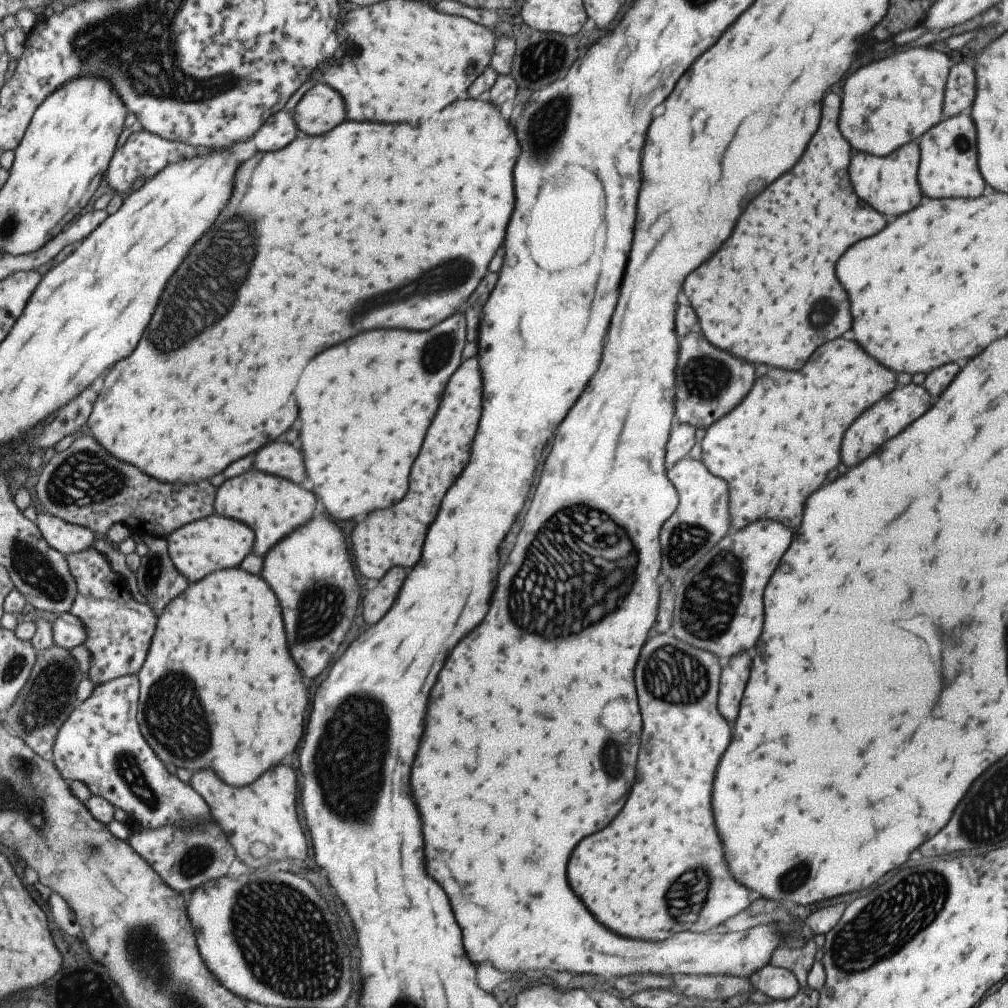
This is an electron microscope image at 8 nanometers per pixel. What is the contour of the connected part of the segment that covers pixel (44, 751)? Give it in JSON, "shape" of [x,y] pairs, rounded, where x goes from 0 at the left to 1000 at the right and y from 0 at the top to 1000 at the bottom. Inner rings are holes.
{"shape":[[[54,639],[51,643],[34,649],[35,655],[28,674],[13,694],[13,699],[5,704],[6,710],[2,719],[10,729],[24,734],[34,748],[46,752],[51,746],[59,720],[68,712],[68,708],[78,696],[74,693],[74,683],[83,669],[76,663],[67,644]]]}

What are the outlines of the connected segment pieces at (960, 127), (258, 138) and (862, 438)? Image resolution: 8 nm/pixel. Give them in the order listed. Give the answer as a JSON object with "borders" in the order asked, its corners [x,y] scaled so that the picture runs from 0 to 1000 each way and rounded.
{"borders":[[[[948,113],[934,118],[912,139],[912,188],[920,196],[969,196],[977,183],[969,169],[967,157],[967,125],[961,113]]],[[[282,108],[275,110],[255,128],[251,135],[251,143],[257,151],[273,151],[285,145],[293,137],[295,129],[290,115]]],[[[900,381],[900,383],[884,387],[882,393],[878,391],[872,399],[868,399],[858,409],[854,409],[854,413],[850,413],[848,419],[840,425],[840,429],[836,433],[836,440],[834,440],[834,458],[840,462],[848,462],[862,448],[866,448],[866,444],[870,444],[874,438],[888,433],[902,419],[912,415],[920,405],[922,405],[922,391],[914,383]]]]}

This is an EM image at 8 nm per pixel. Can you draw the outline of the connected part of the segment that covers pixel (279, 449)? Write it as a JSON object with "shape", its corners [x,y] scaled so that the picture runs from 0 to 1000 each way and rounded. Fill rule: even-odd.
{"shape":[[[269,438],[261,442],[253,452],[251,464],[263,470],[283,474],[293,480],[297,480],[303,474],[299,450],[285,438]]]}

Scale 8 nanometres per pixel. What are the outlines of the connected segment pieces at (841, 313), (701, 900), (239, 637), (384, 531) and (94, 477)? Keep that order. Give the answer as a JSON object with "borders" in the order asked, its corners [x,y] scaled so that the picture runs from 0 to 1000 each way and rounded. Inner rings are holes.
{"borders":[[[[822,91],[814,103],[813,127],[803,139],[795,159],[741,202],[719,242],[678,278],[678,290],[691,312],[695,331],[701,339],[743,361],[795,367],[811,343],[842,327],[842,302],[826,274],[826,262],[844,242],[870,232],[878,224],[878,218],[844,188],[840,179],[842,143],[830,129],[830,115],[832,95]]],[[[654,629],[654,631],[646,631],[632,653],[630,659],[630,685],[632,685],[632,696],[634,696],[634,706],[636,706],[636,734],[634,734],[634,746],[632,746],[632,758],[630,758],[630,776],[622,788],[622,794],[618,798],[618,802],[614,804],[614,808],[594,825],[578,831],[566,845],[564,853],[563,853],[563,877],[568,883],[568,887],[576,893],[576,897],[584,903],[584,907],[598,917],[602,923],[606,923],[612,929],[618,931],[628,931],[628,933],[658,933],[670,925],[676,923],[686,923],[686,925],[701,925],[703,921],[719,915],[721,911],[729,909],[735,903],[739,903],[743,899],[743,883],[739,879],[735,879],[733,875],[729,875],[729,871],[725,869],[721,855],[717,851],[717,839],[715,833],[711,829],[709,817],[707,817],[707,808],[705,808],[705,798],[703,798],[703,790],[705,790],[705,776],[707,776],[707,768],[711,762],[711,756],[715,752],[715,748],[719,746],[721,738],[723,738],[723,720],[721,716],[709,706],[709,692],[711,692],[711,679],[713,679],[713,663],[716,656],[711,657],[709,651],[705,651],[703,647],[697,647],[693,643],[688,643],[684,639],[678,639],[666,631]]],[[[239,563],[209,567],[189,577],[155,613],[138,667],[135,714],[140,730],[161,758],[195,766],[209,762],[227,780],[245,780],[289,748],[299,730],[307,698],[291,659],[269,583]]],[[[465,355],[445,375],[436,407],[428,417],[428,423],[422,431],[420,442],[410,456],[406,472],[406,488],[394,500],[390,500],[388,510],[368,508],[356,520],[350,523],[348,530],[348,548],[352,563],[362,573],[378,573],[388,562],[408,563],[418,550],[418,540],[424,522],[432,514],[434,502],[463,460],[465,442],[471,431],[471,423],[477,409],[477,377],[473,357]]],[[[84,431],[73,437],[64,444],[45,451],[45,458],[41,461],[39,467],[34,471],[33,479],[35,492],[41,500],[41,504],[51,512],[59,513],[68,520],[78,520],[82,524],[88,524],[94,530],[94,533],[101,534],[110,520],[122,520],[130,531],[147,531],[154,534],[164,534],[169,528],[176,526],[183,520],[193,518],[201,513],[211,511],[213,484],[207,478],[195,478],[184,484],[174,484],[166,482],[164,478],[150,476],[142,468],[138,468],[134,462],[124,460],[116,456],[114,452],[106,450],[89,431]]]]}

